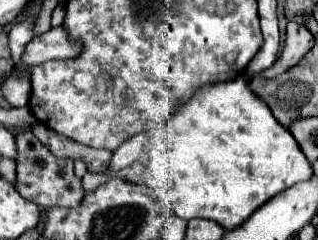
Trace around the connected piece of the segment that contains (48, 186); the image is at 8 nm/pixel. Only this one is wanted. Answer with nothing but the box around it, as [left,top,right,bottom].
[16,130,84,208]

